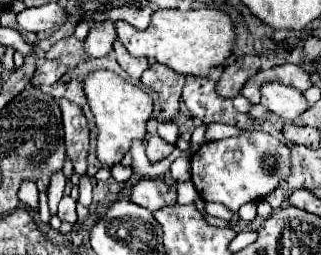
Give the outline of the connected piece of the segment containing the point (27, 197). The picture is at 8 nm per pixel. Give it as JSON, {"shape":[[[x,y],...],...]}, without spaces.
{"shape":[[[24,181],[20,185],[20,191],[18,191],[18,199],[24,207],[36,211],[38,209],[38,189],[36,189],[36,183],[34,181]]]}

